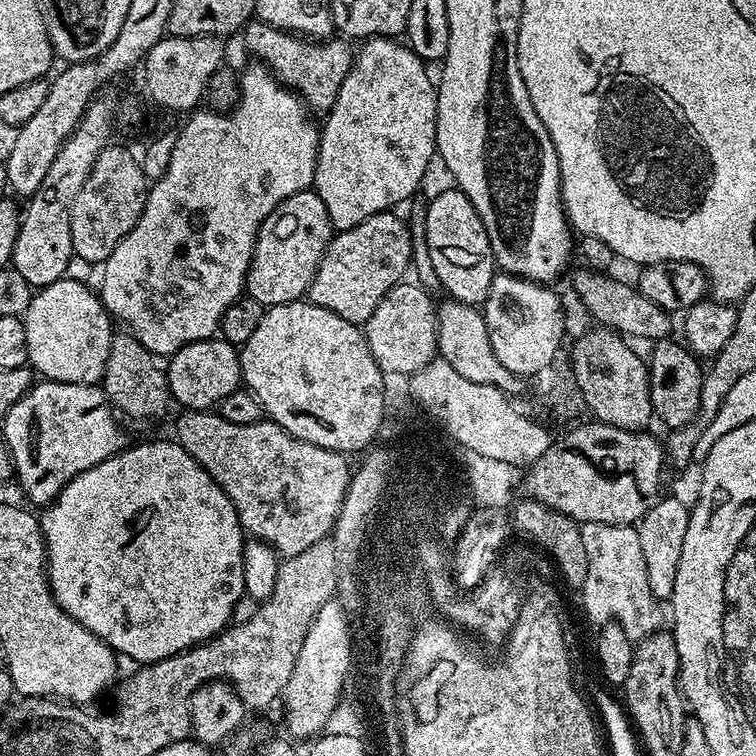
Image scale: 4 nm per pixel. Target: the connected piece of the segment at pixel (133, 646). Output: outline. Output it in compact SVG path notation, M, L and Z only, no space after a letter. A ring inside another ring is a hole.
M175 439L152 440L149 444L136 444L125 447L116 453L106 462L98 462L90 470L78 474L73 480L69 480L68 485L56 495L56 499L47 505L39 513L40 529L44 535L44 551L46 553L46 571L52 585L52 593L70 614L90 634L102 638L112 648L112 651L121 657L129 656L132 660L137 660L137 665L153 664L159 660L165 660L171 656L177 656L180 652L185 652L187 648L194 648L198 644L203 644L212 639L218 633L229 627L233 619L232 611L236 608L240 596L245 595L244 590L244 546L246 543L246 533L240 526L240 519L226 494L218 486L214 478L194 459Z

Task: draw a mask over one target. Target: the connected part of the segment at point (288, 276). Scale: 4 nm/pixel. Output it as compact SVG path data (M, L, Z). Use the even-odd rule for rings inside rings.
M316 191L299 192L283 200L264 219L256 235L254 254L248 267L247 295L265 306L303 301L307 297L309 286L314 282L314 274L322 262L324 251L327 250L333 235L334 229L330 222L330 214L326 212L326 202L318 198Z

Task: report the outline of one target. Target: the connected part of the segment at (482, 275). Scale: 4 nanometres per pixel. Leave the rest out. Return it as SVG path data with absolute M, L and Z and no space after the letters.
M449 186L433 200L429 199L427 206L422 235L428 247L428 260L432 263L433 274L440 279L441 286L448 291L445 293L451 299L473 306L483 305L498 269L495 260L490 258L490 238L486 234L486 226L482 226L482 218L478 218L478 210L474 210L474 202L470 202L470 198L466 198L459 188Z

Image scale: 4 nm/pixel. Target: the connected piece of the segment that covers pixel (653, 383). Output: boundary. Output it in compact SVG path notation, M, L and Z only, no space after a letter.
M679 339L657 340L651 348L652 360L650 356L647 366L653 417L657 421L661 420L665 429L684 428L694 418L694 414L698 414L705 369L701 361Z

